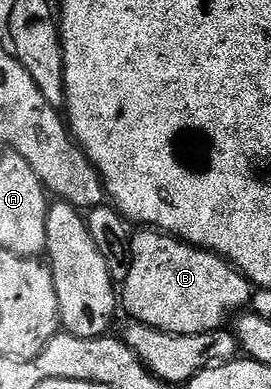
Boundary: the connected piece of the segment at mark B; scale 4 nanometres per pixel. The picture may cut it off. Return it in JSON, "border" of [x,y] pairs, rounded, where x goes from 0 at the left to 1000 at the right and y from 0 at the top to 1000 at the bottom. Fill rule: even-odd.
{"border":[[[550,584],[509,596],[498,596],[480,614],[472,717],[443,733],[443,784],[458,805],[465,794],[469,817],[480,825],[513,825],[609,856],[738,861],[823,843],[867,807],[904,797],[926,781],[923,720],[845,671],[804,661],[768,640],[727,640],[716,630],[664,620],[624,599],[572,594]]]}

